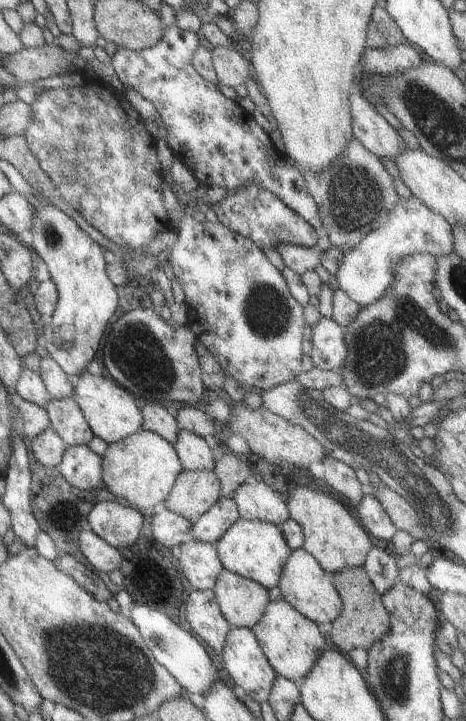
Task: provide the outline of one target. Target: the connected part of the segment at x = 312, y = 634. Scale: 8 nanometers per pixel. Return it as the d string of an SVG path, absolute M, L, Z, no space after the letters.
M284 598L270 601L260 620L251 629L277 674L298 684L306 678L321 654L328 649L326 638L318 629L318 625L294 610Z

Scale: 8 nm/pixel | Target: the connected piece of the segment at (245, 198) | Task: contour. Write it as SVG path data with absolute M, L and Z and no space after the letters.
M254 183L242 187L233 196L225 196L220 202L211 206L211 209L226 228L249 238L261 249L276 247L280 243L316 248L319 238L316 231L275 194Z

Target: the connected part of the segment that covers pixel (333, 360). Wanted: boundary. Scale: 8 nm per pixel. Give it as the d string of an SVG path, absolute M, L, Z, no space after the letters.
M322 317L312 329L312 349L309 356L313 366L325 371L342 368L347 355L342 325L331 318Z

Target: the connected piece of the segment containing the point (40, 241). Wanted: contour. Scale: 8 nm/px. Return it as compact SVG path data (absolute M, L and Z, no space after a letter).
M31 198L36 209L32 223L32 248L48 268L51 281L58 291L58 302L50 324L44 325L48 355L66 374L80 374L94 359L99 359L102 336L118 308L116 286L106 274L104 249L72 218L51 203Z

